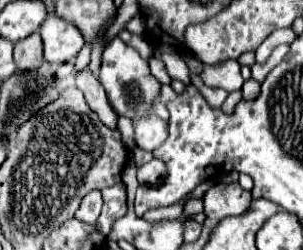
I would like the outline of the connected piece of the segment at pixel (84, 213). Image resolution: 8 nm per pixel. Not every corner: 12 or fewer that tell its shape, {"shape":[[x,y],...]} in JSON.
{"shape":[[101,191],[83,197],[75,217],[95,225],[101,213]]}

